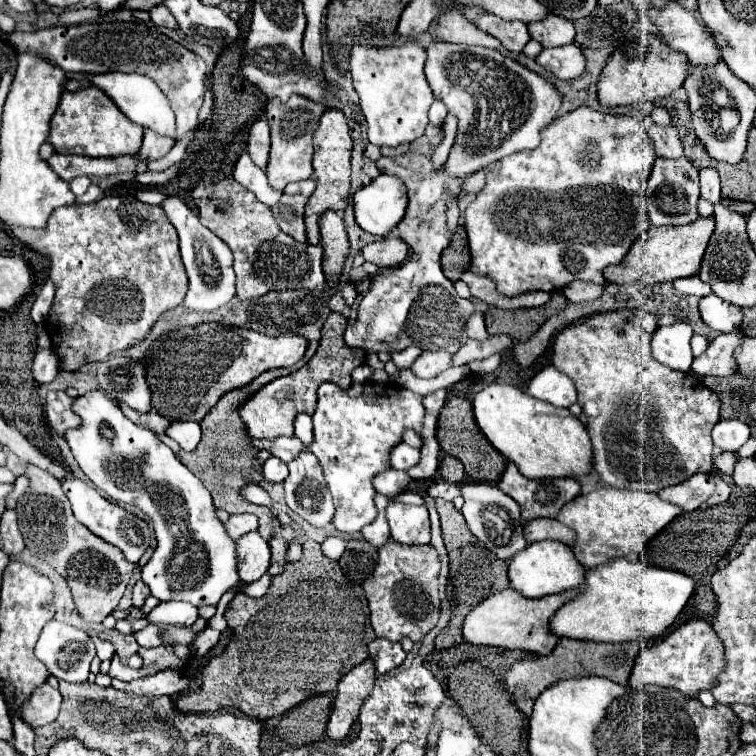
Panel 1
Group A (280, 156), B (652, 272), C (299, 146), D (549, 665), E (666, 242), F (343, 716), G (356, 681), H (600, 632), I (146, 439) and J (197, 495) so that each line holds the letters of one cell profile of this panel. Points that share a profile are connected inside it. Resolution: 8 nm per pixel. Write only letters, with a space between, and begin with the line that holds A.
A C
B E
D
F G
H
I J

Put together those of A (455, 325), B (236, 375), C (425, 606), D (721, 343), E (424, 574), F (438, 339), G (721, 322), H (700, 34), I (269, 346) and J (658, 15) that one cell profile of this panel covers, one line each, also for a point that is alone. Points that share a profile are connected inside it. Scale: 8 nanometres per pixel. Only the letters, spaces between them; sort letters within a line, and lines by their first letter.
A F
B I
C E
D
G
H J

